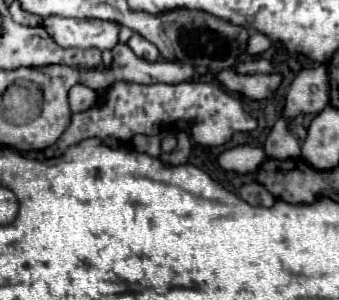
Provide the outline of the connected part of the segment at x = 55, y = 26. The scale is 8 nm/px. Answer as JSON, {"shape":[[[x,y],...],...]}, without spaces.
{"shape":[[[49,16],[43,22],[49,36],[61,48],[99,48],[111,50],[119,42],[121,24],[105,22],[97,18],[63,18]]]}

